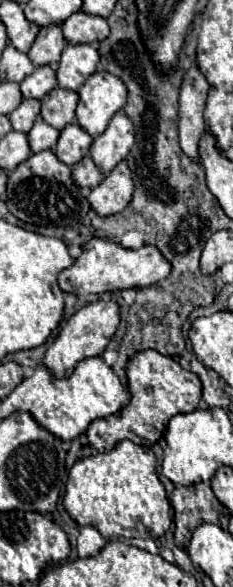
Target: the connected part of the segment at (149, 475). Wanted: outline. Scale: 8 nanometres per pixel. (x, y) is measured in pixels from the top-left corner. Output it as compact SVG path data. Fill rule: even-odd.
M123 440L111 452L87 456L87 458L77 460L73 464L73 468L69 470L63 506L79 526L93 526L95 530L99 530L99 534L105 540L109 540L109 538L127 538L127 540L129 538L151 538L151 540L157 540L171 526L171 504L167 500L163 484L157 478L155 466L157 466L155 454L149 448L137 446L131 440Z

